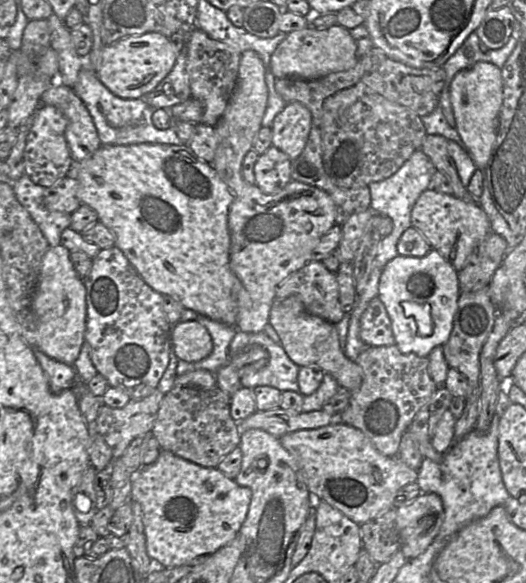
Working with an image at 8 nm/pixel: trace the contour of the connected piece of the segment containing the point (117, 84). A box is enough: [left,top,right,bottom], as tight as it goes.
[96,32,176,99]

